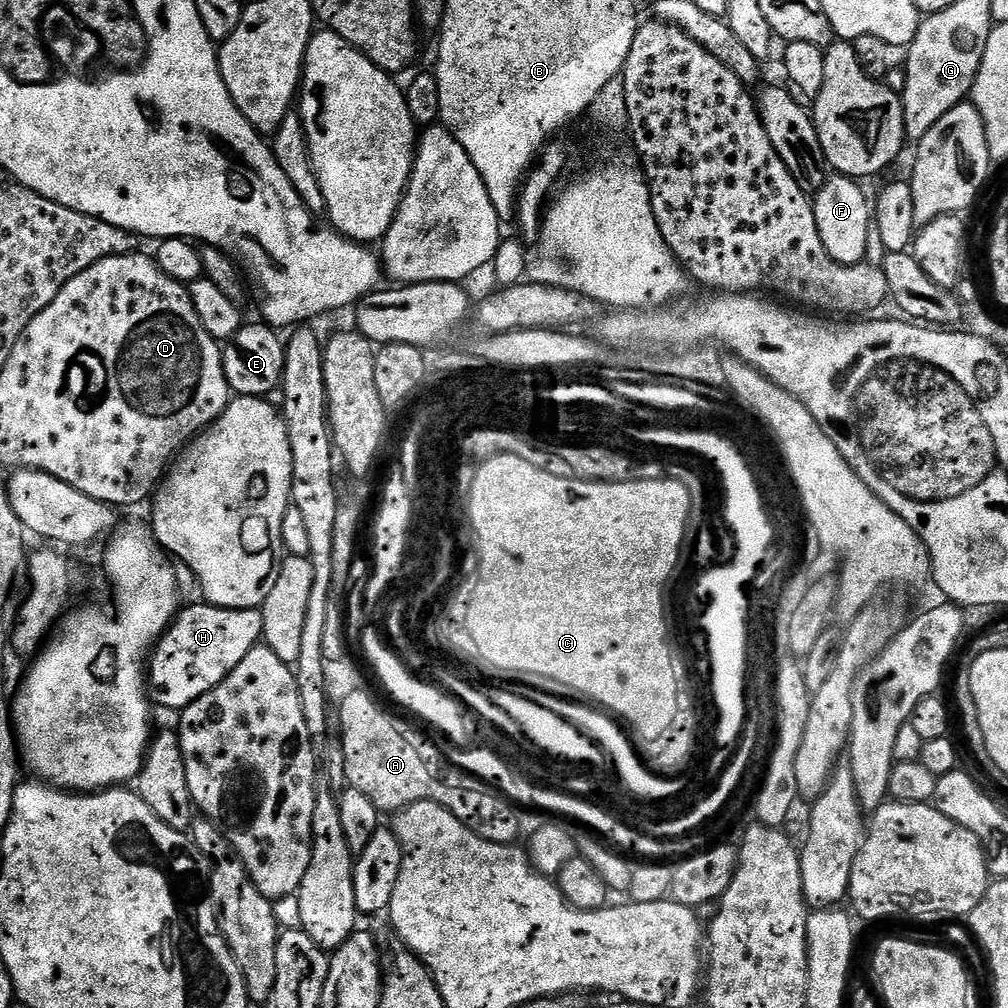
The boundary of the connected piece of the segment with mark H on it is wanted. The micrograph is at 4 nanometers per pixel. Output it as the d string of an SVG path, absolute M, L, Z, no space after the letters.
M199 602L181 607L176 619L168 625L164 635L156 641L150 652L150 663L146 676L156 689L151 689L150 696L164 708L183 710L189 708L202 694L217 688L222 681L250 654L252 648L261 643L264 634L264 613L260 608L219 608L207 602Z

